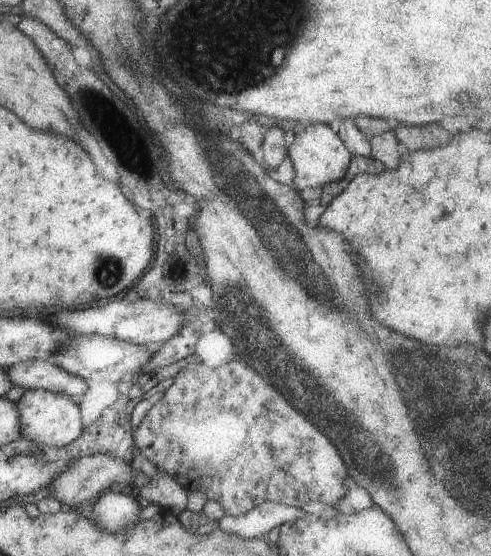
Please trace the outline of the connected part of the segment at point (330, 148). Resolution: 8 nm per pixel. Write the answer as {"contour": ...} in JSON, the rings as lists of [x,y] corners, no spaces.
{"contour":[[[314,123],[305,126],[302,132],[293,136],[287,147],[287,157],[291,160],[295,172],[290,184],[298,191],[306,186],[322,188],[330,181],[342,178],[351,154],[340,137],[326,123]]]}

